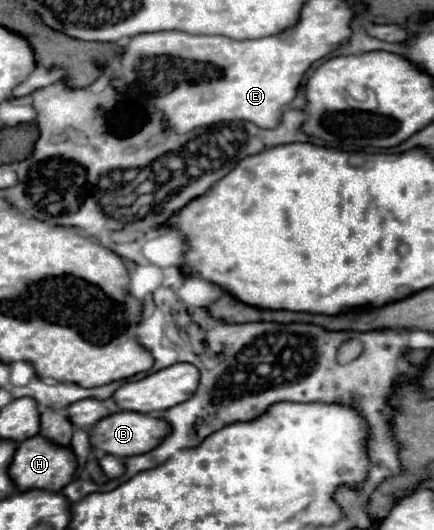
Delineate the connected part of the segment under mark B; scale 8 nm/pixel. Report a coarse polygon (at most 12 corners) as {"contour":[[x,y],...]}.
{"contour":[[117,411],[91,431],[91,445],[133,457],[155,449],[165,419]]}

